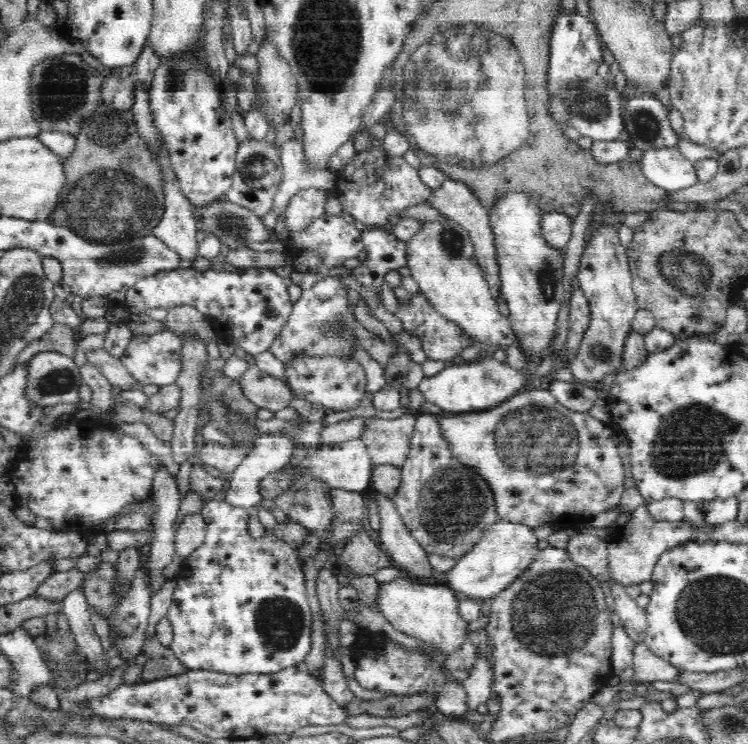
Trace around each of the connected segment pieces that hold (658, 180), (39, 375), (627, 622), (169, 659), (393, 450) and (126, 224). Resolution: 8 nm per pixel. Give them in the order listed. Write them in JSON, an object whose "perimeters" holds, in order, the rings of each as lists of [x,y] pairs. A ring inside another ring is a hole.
{"perimeters":[[[[676,147],[643,150],[639,164],[650,182],[668,192],[692,186],[699,181],[695,161],[688,160]]],[[[38,352],[27,363],[27,398],[43,408],[60,403],[80,404],[78,389],[83,384],[76,362],[60,352]]],[[[609,578],[611,594],[615,602],[615,612],[620,617],[622,627],[625,628],[628,636],[638,643],[645,638],[647,619],[645,610],[636,605],[636,601],[628,596],[624,585],[618,584]]],[[[146,637],[143,654],[147,661],[143,666],[145,680],[163,679],[167,676],[176,676],[188,671],[170,647],[163,646],[157,642],[156,637]]],[[[404,415],[396,420],[371,418],[365,422],[361,440],[364,442],[373,465],[393,465],[402,468],[410,452],[409,442],[415,418]]],[[[104,103],[98,104],[82,121],[74,152],[62,162],[65,185],[61,188],[56,209],[48,222],[52,223],[52,226],[72,230],[79,238],[96,244],[127,242],[152,234],[152,229],[163,218],[165,196],[160,178],[161,166],[153,155],[149,154],[145,144],[138,136],[132,110],[119,111]]]]}

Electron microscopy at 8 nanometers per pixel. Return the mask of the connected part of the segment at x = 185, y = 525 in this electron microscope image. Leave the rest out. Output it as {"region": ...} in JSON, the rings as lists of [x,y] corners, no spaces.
{"region":[[[201,513],[187,514],[176,529],[176,554],[184,560],[203,543],[207,522]]]}

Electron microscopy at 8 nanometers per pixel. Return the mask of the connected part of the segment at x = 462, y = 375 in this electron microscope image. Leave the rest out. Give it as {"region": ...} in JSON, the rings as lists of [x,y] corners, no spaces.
{"region":[[[486,357],[446,366],[436,376],[426,376],[417,389],[422,392],[425,401],[440,406],[444,412],[476,412],[506,403],[510,396],[515,396],[518,390],[524,388],[524,382],[524,376],[516,368]]]}

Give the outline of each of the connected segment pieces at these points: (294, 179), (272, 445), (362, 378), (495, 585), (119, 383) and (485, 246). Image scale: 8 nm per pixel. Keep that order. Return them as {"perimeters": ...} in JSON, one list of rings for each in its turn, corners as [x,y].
{"perimeters":[[[[286,140],[281,145],[281,165],[283,178],[276,186],[273,199],[273,210],[280,216],[285,214],[290,199],[299,190],[316,187],[332,191],[337,183],[335,174],[329,169],[318,170],[308,166],[304,156],[303,143],[300,140]]],[[[288,430],[281,433],[261,433],[255,440],[252,451],[250,451],[238,468],[232,474],[232,480],[227,484],[224,496],[221,498],[225,503],[232,504],[233,507],[242,507],[246,510],[253,506],[258,506],[261,502],[260,482],[271,473],[282,470],[292,456],[295,448],[294,438],[288,434]]],[[[300,352],[286,362],[286,381],[300,399],[324,404],[334,410],[348,410],[360,407],[360,400],[366,394],[366,371],[353,358],[338,354],[310,355]]],[[[500,520],[482,533],[480,540],[471,551],[468,551],[455,561],[454,566],[446,572],[444,584],[448,585],[450,589],[454,589],[460,599],[469,597],[480,599],[482,602],[486,598],[494,598],[534,562],[539,552],[537,542],[538,539],[534,535],[532,527],[512,521]]],[[[104,349],[87,352],[86,359],[88,364],[92,364],[102,372],[102,375],[112,386],[119,387],[122,390],[142,388],[138,383],[134,383],[134,379],[130,377],[121,360],[114,358],[114,356],[110,355]]],[[[447,177],[442,186],[432,192],[432,198],[427,203],[431,204],[444,216],[455,220],[467,229],[475,248],[476,260],[480,267],[483,268],[484,280],[488,283],[490,291],[492,291],[492,299],[496,300],[497,296],[501,294],[502,280],[499,277],[499,266],[497,263],[496,248],[494,248],[493,243],[493,232],[489,223],[488,209],[484,209],[484,206],[481,206],[480,199],[476,199],[476,195],[470,191],[470,187],[466,183],[450,179],[450,177]]]]}

